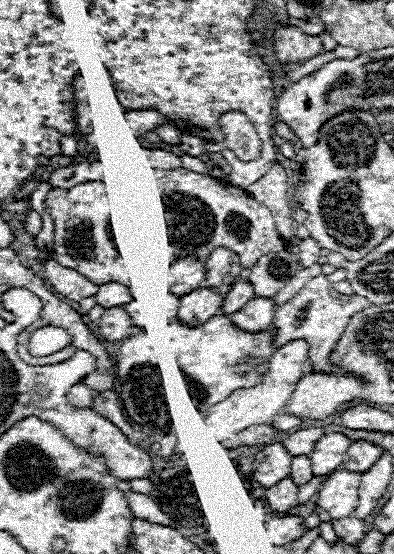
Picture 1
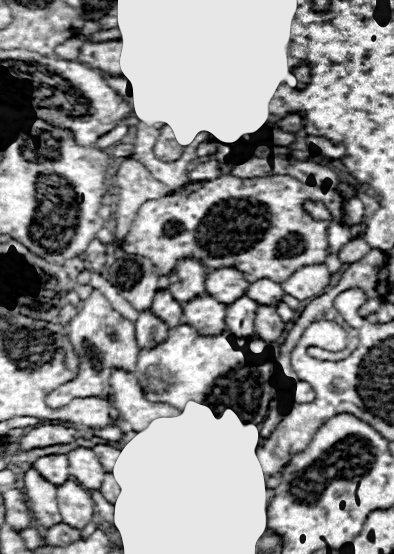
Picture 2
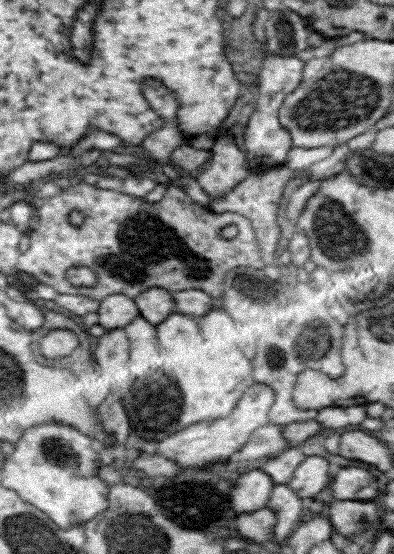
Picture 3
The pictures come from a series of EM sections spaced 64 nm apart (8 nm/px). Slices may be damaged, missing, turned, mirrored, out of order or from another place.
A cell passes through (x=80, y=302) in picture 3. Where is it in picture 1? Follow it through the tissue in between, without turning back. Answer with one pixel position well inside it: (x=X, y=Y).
(x=69, y=282)

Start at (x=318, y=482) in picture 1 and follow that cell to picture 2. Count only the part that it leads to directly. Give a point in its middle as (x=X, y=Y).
(x=106, y=510)

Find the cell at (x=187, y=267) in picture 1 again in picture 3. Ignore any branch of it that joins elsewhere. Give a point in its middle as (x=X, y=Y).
(x=155, y=304)

